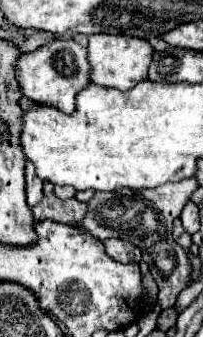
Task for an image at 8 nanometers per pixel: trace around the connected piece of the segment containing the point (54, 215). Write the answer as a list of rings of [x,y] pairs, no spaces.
[[[44,182],[44,200],[32,208],[34,220],[36,222],[52,220],[52,222],[62,222],[62,224],[76,224],[84,216],[86,204],[78,202],[76,198],[60,202],[56,200],[52,188],[54,186],[50,182]]]

